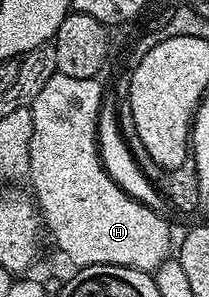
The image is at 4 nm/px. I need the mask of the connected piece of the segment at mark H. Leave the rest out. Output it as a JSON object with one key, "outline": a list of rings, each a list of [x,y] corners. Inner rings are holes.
{"outline":[[[55,74],[31,103],[33,113],[32,145],[29,147],[29,183],[43,224],[52,233],[59,249],[74,263],[75,268],[94,264],[112,264],[155,272],[170,251],[170,227],[163,214],[138,203],[116,185],[102,165],[97,146],[99,109],[104,88],[97,78],[74,78]]]}

